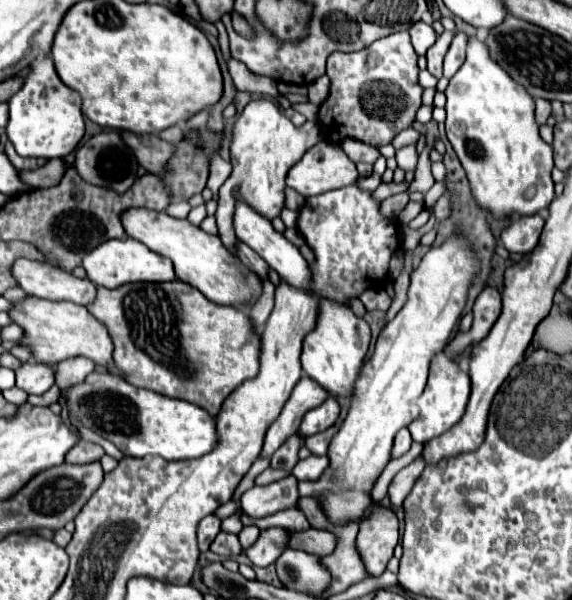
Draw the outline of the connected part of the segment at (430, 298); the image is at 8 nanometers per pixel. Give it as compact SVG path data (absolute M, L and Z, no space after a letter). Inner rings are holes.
M453 231L443 245L433 247L413 271L405 305L395 319L385 325L373 355L363 365L359 397L355 397L355 405L351 405L327 453L331 461L329 469L319 481L299 481L297 485L301 497L309 495L319 499L333 523L355 521L355 517L371 505L369 491L391 459L393 437L419 415L417 397L427 385L431 359L445 349L451 331L467 305L467 293L475 283L479 269L481 261L469 237L461 231Z

